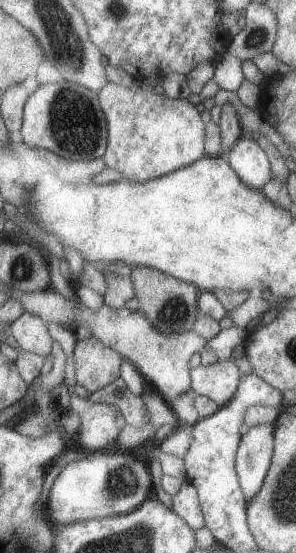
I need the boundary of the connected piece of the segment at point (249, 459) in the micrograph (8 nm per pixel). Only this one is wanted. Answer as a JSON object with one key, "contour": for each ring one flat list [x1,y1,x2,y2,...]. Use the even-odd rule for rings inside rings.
{"contour":[[273,424,251,426,239,443,236,471,247,502,261,490,274,451]]}

